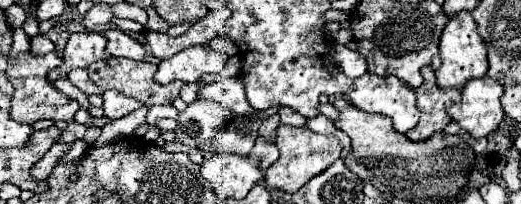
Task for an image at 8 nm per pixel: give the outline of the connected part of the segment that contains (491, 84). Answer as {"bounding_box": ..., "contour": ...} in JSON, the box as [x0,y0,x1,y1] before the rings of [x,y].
{"bounding_box":[449,77,505,137],"contour":[[[491,77],[469,81],[461,89],[461,101],[449,107],[449,115],[471,137],[487,137],[505,117],[499,103],[503,91],[503,85]]]}

